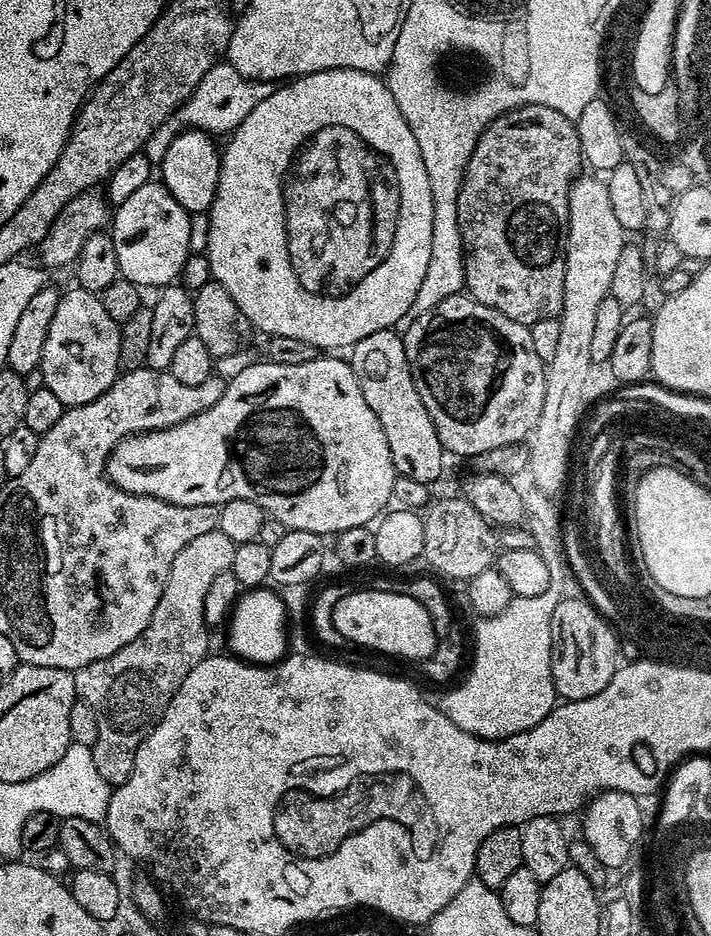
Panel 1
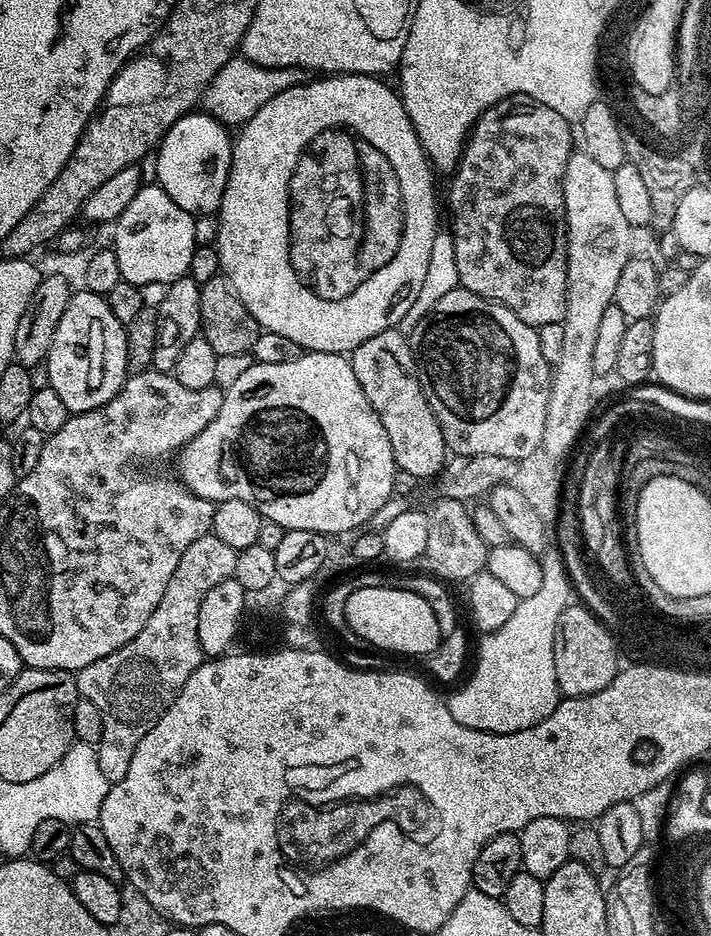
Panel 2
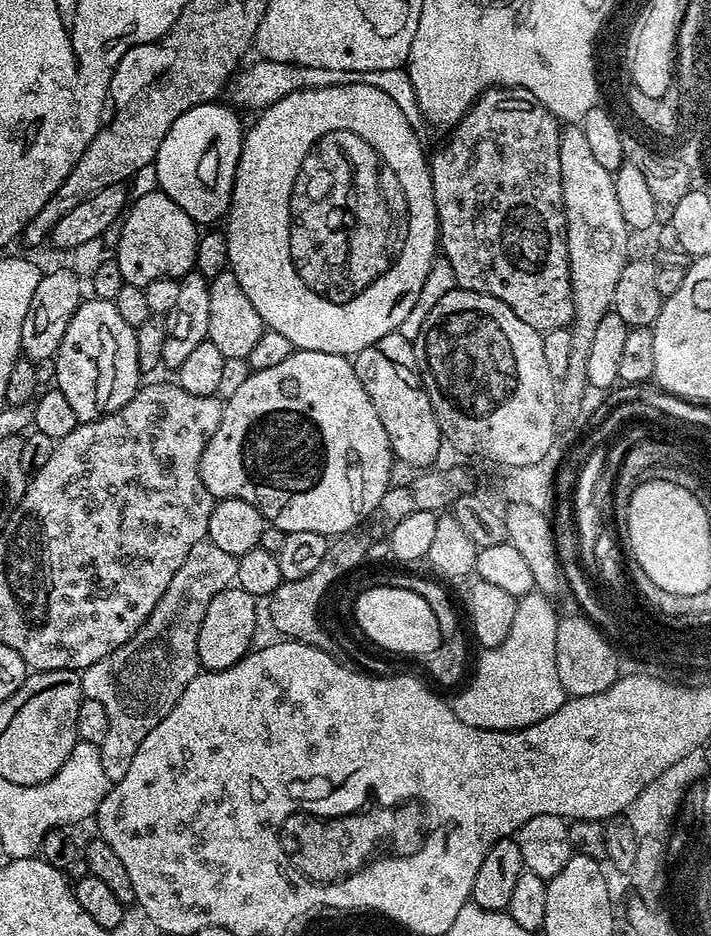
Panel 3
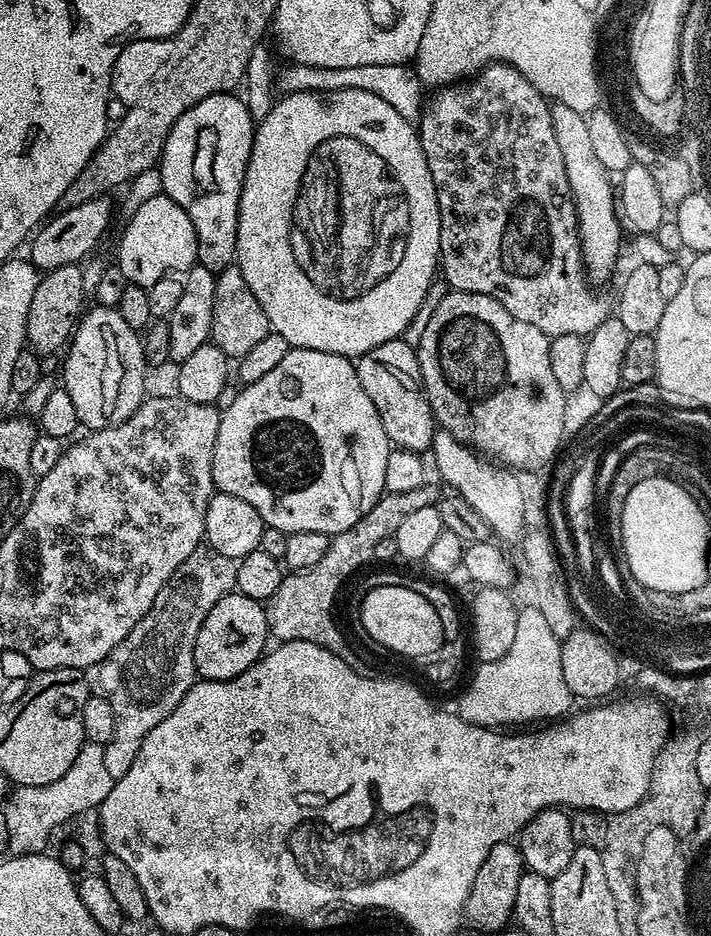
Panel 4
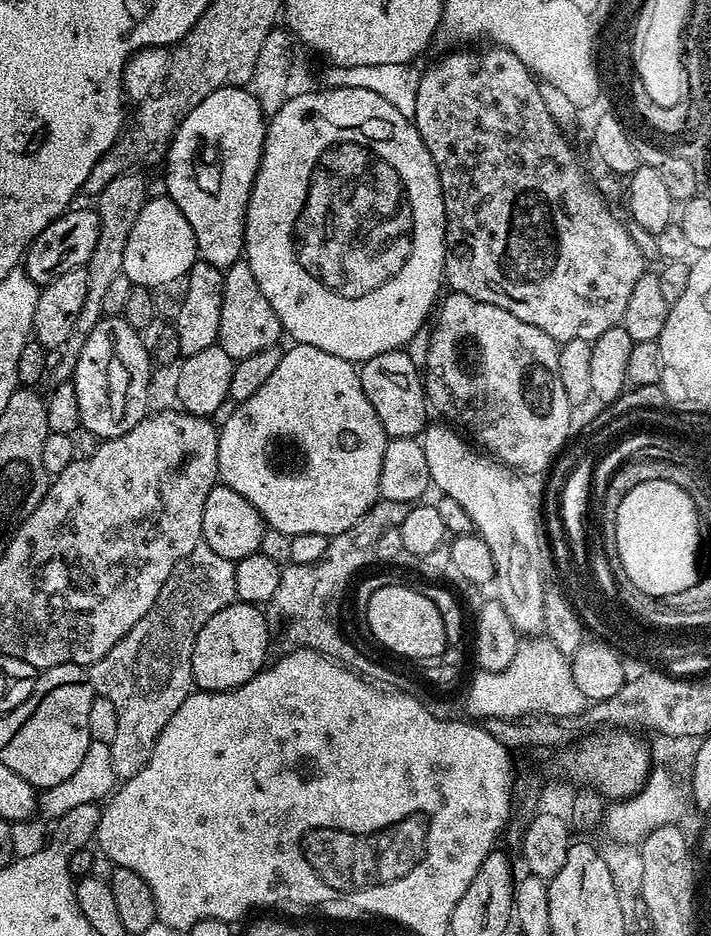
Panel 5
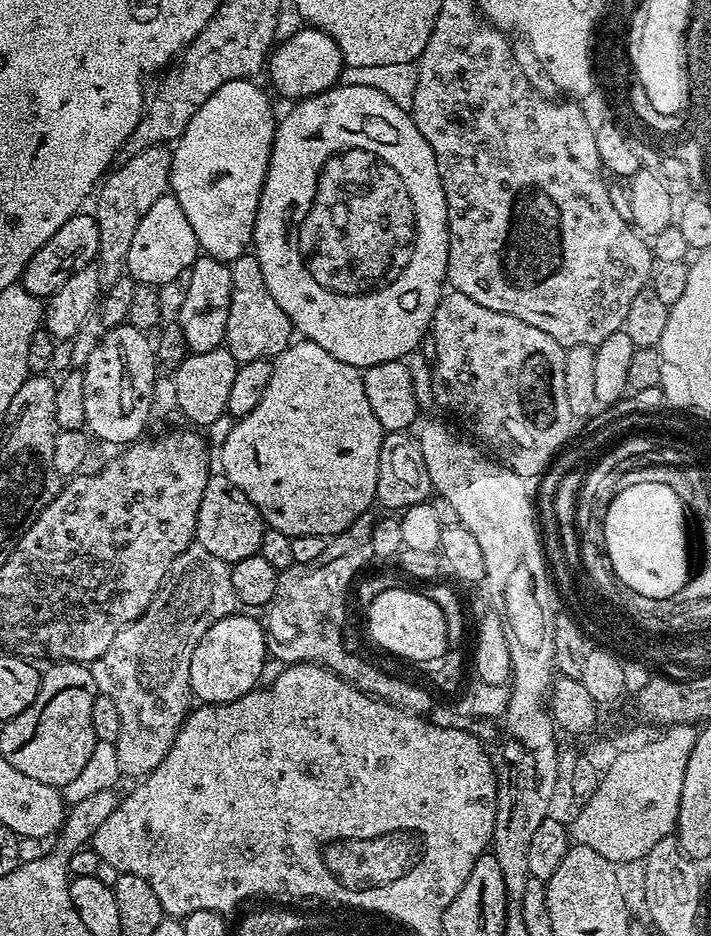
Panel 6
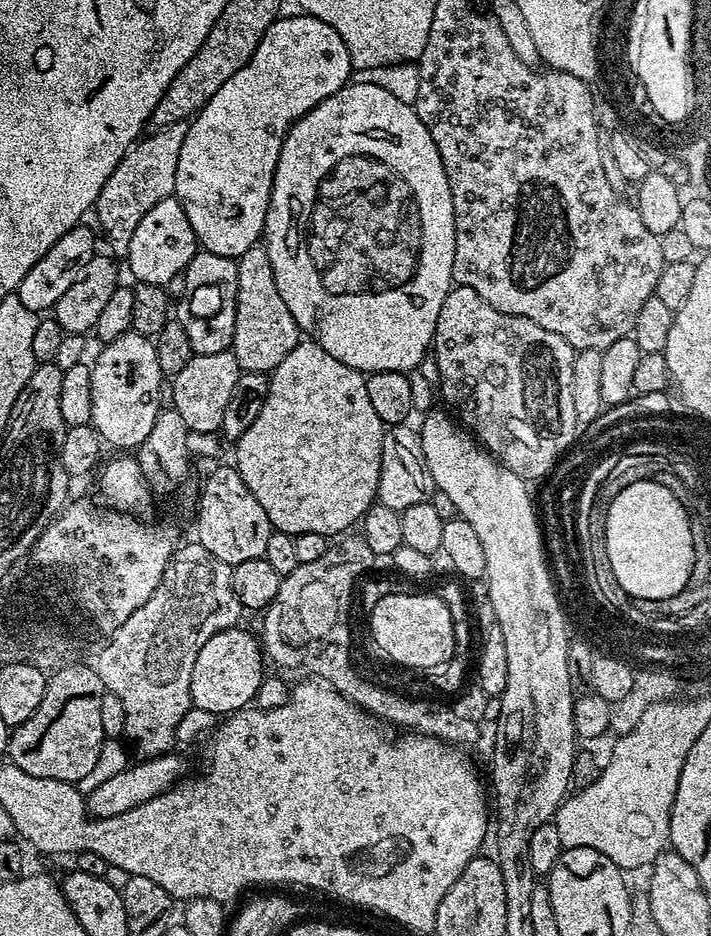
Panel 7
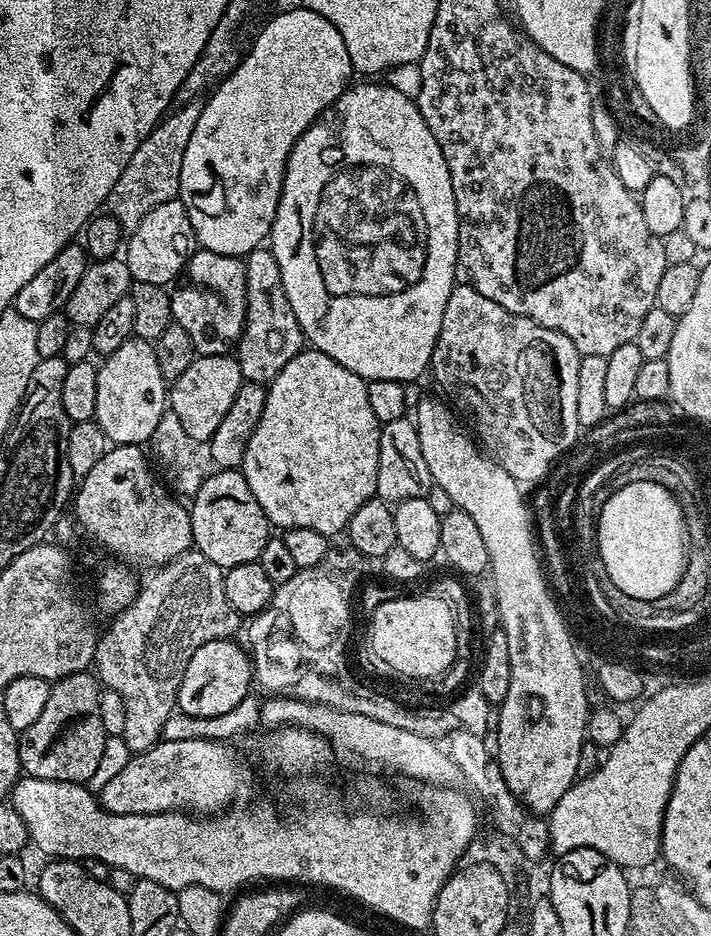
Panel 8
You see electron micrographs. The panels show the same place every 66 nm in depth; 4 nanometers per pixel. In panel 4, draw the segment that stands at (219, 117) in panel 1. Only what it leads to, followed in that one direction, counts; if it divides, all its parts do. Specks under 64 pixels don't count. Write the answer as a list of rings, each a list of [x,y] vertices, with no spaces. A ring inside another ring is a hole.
[[[301,64],[287,65],[278,76],[279,89],[286,94],[294,92],[337,92],[344,89],[360,89],[366,93],[378,95],[388,102],[398,114],[402,115],[413,126],[419,125],[423,116],[424,85],[418,78],[415,69],[408,64],[365,65],[350,67],[314,67]]]

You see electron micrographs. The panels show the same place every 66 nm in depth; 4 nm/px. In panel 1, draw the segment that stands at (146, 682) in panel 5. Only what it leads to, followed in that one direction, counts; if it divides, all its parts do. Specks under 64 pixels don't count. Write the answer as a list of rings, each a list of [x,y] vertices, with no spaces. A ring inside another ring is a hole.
[[[218,530],[207,532],[200,535],[199,538],[193,538],[192,541],[186,542],[186,546],[182,546],[182,550],[178,550],[178,558],[174,558],[174,562],[170,566],[170,574],[166,578],[166,586],[162,590],[162,598],[158,598],[158,606],[154,606],[154,614],[150,618],[146,630],[142,630],[142,634],[134,642],[130,642],[130,646],[122,646],[122,650],[118,650],[118,654],[114,654],[105,660],[90,662],[90,666],[82,666],[75,669],[74,686],[76,687],[77,697],[84,700],[86,706],[90,706],[90,710],[94,710],[94,714],[98,714],[98,738],[92,743],[91,747],[94,754],[94,766],[98,766],[98,774],[102,774],[102,778],[106,778],[106,782],[110,786],[121,784],[126,782],[126,778],[130,778],[130,770],[134,770],[134,754],[138,754],[138,746],[142,746],[142,742],[150,735],[152,728],[159,722],[160,715],[166,710],[170,698],[178,690],[178,686],[182,686],[182,678],[186,678],[186,674],[190,674],[190,670],[194,670],[194,666],[198,666],[198,662],[202,662],[204,657],[209,655],[208,632],[210,632],[210,625],[205,622],[202,614],[202,606],[206,602],[206,589],[212,585],[215,576],[231,569],[234,562],[235,549],[236,544],[230,542],[230,538],[226,538],[226,534],[222,534]]]

